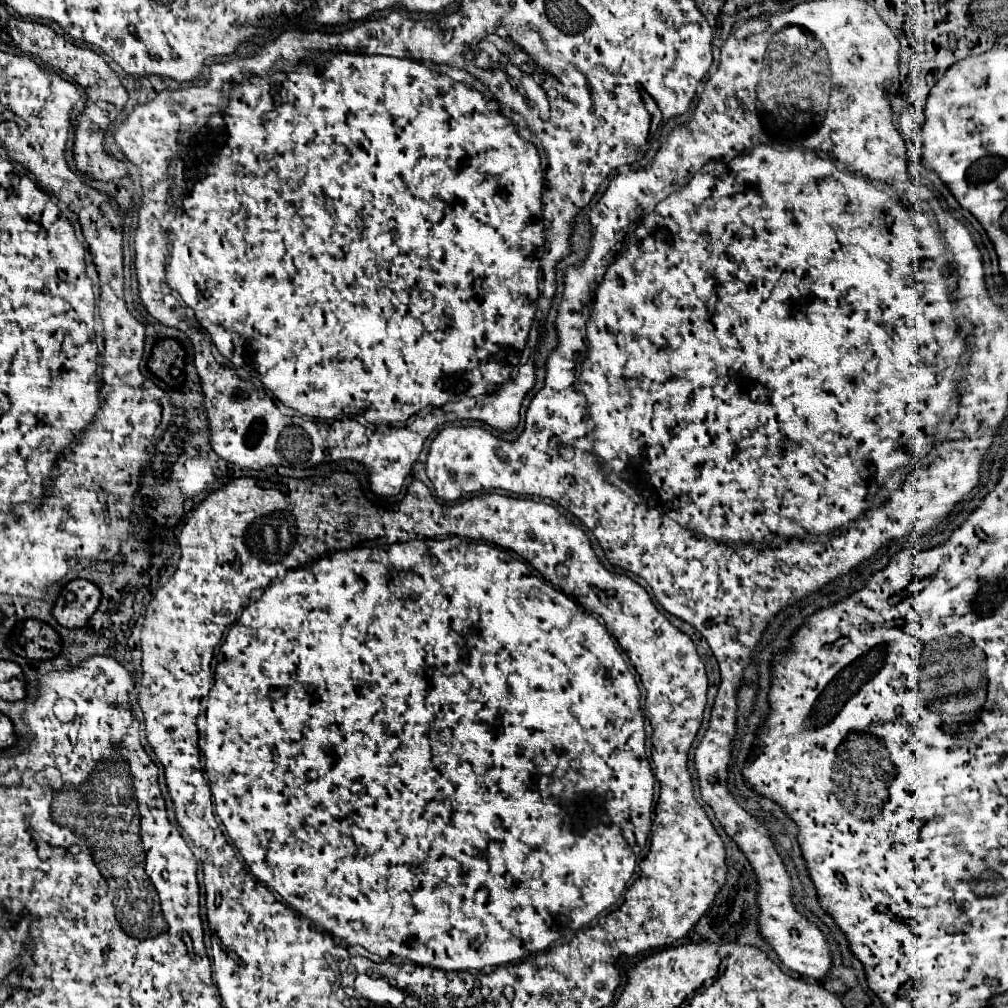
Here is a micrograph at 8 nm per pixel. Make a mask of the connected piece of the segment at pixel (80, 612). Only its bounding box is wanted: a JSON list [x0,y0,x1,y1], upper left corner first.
[53,580,101,628]

